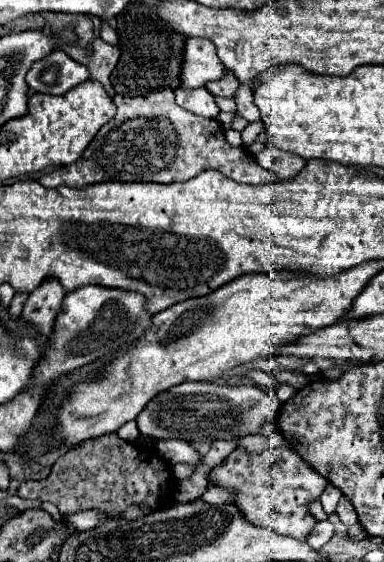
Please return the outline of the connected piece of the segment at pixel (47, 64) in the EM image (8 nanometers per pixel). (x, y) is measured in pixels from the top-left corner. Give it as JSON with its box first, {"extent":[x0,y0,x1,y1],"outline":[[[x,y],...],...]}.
{"extent":[27,50,89,94],"outline":[[[55,50],[47,58],[35,62],[27,72],[27,84],[31,90],[43,94],[65,94],[89,78],[89,70],[69,58],[63,50]]]}

